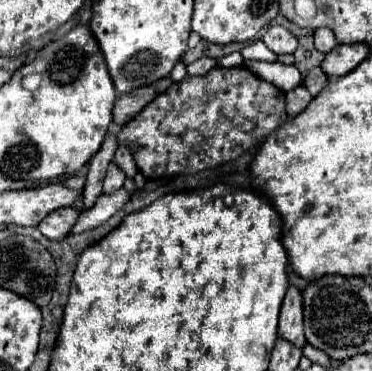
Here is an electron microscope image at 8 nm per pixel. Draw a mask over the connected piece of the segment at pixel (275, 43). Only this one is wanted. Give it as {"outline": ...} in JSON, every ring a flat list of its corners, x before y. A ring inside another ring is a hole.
{"outline":[[269,27,263,35,263,43,277,55,295,53,297,49,297,37,285,27]]}

